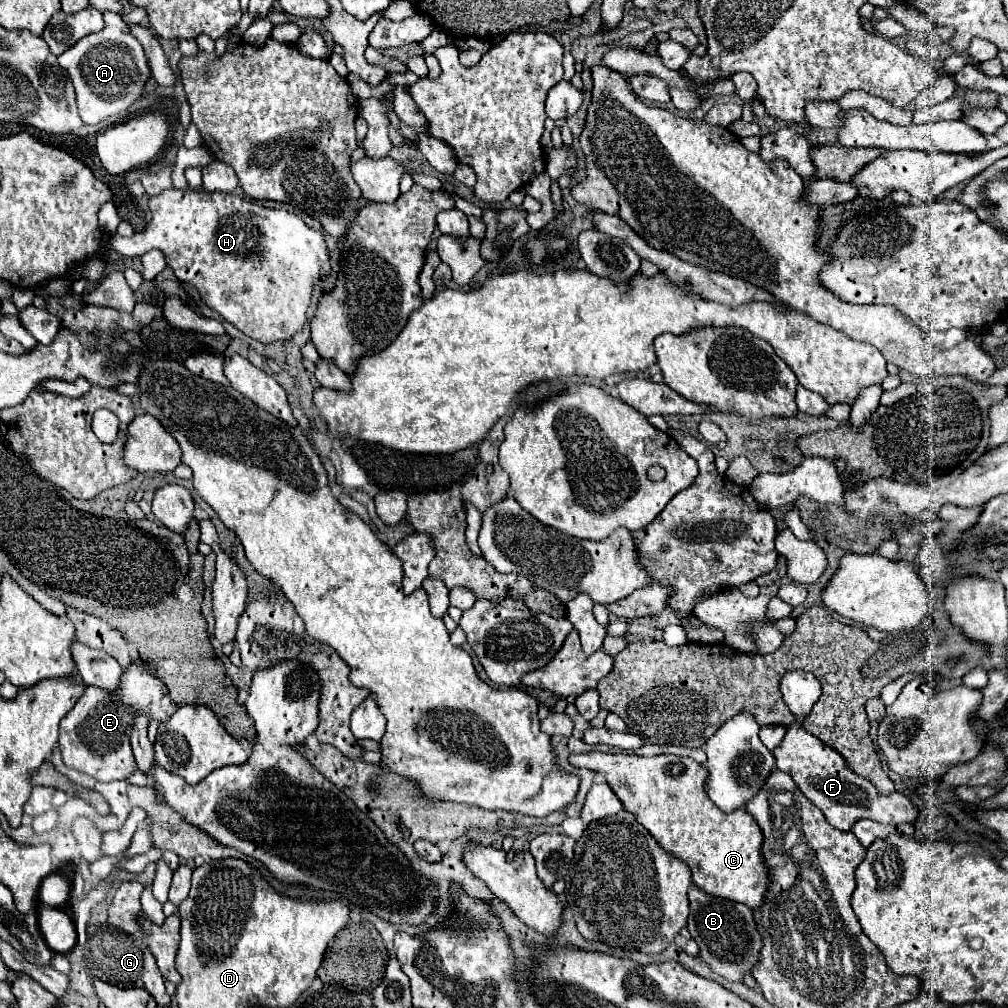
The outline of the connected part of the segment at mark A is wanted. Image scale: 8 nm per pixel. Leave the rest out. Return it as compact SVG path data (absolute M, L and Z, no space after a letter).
M104 12L104 28L78 40L72 48L58 56L60 68L64 68L74 84L78 114L84 124L98 124L110 116L126 112L136 104L150 80L148 58L140 42L130 36L128 26L118 14Z

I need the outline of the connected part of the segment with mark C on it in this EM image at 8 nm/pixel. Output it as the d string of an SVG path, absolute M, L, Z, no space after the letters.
M588 752L574 754L570 762L580 768L590 768L594 772L602 772L608 778L608 784L614 788L616 796L622 800L624 808L634 812L636 818L644 824L644 828L664 846L664 850L682 858L692 870L692 882L712 896L720 896L732 902L742 902L752 910L758 910L770 886L770 872L762 858L764 834L758 822L744 810L738 808L730 814L722 812L706 794L708 772L702 764L688 756L638 756L638 754L604 754L604 752Z

